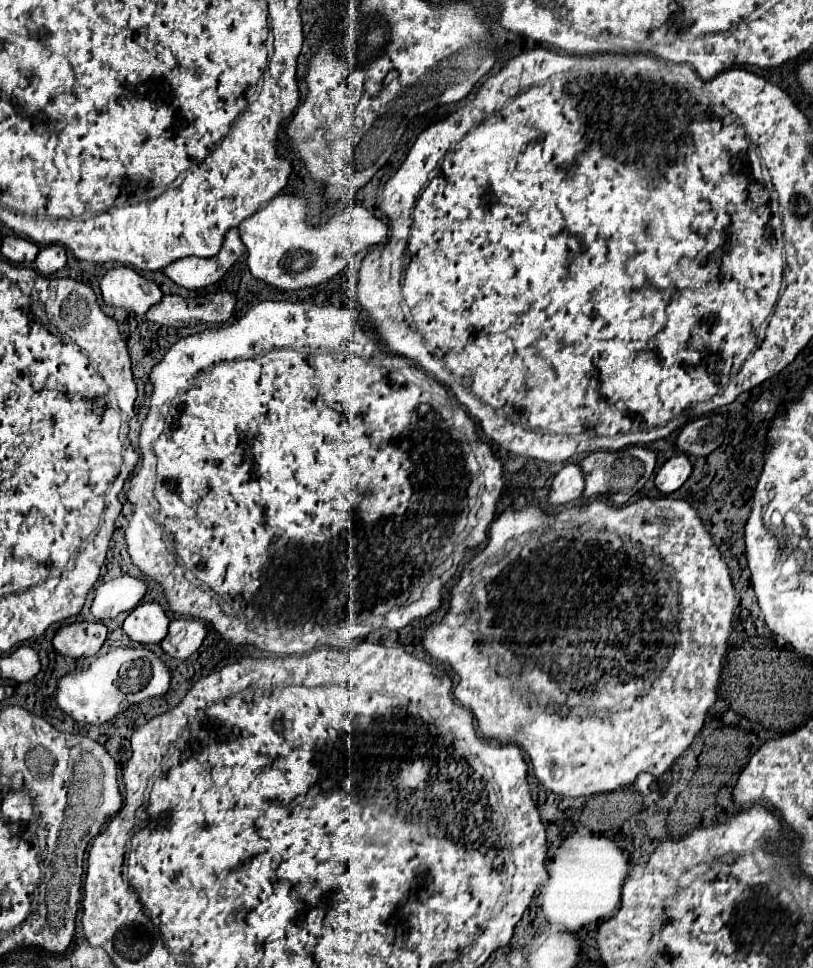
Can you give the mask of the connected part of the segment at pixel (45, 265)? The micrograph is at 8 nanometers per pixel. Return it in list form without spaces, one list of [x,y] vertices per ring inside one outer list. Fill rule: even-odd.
[[[46,245],[38,251],[36,259],[34,259],[36,269],[42,275],[52,275],[56,271],[60,271],[66,265],[66,251],[62,245]]]

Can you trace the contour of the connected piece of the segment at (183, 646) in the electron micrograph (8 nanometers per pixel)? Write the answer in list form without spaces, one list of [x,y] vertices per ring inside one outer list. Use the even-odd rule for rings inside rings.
[[[176,619],[176,621],[170,623],[168,635],[166,635],[166,639],[160,645],[162,645],[162,649],[170,657],[186,659],[186,657],[190,657],[200,647],[200,643],[204,641],[204,637],[206,637],[206,625],[200,619]],[[182,629],[186,631],[186,635],[178,643],[174,643],[174,637]]]

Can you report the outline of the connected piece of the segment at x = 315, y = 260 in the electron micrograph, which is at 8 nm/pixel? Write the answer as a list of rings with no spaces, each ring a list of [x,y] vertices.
[[[286,193],[286,195],[276,195],[266,207],[256,211],[252,217],[244,219],[240,223],[240,237],[242,243],[246,245],[250,257],[248,257],[248,269],[256,279],[262,279],[268,285],[274,285],[278,289],[304,289],[304,287],[314,287],[318,283],[324,283],[338,275],[346,265],[348,259],[354,257],[356,253],[364,249],[372,249],[376,245],[382,245],[388,239],[388,225],[378,219],[372,211],[368,211],[362,205],[346,205],[342,211],[336,211],[330,215],[328,221],[312,225],[310,223],[312,209],[308,201],[300,195]]]

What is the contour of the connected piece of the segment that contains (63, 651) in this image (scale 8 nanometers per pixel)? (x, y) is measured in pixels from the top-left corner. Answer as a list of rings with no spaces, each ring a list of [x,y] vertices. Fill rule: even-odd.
[[[76,621],[70,625],[58,627],[54,633],[52,645],[60,655],[78,659],[78,657],[90,657],[98,653],[106,637],[108,637],[108,631],[104,623]]]

